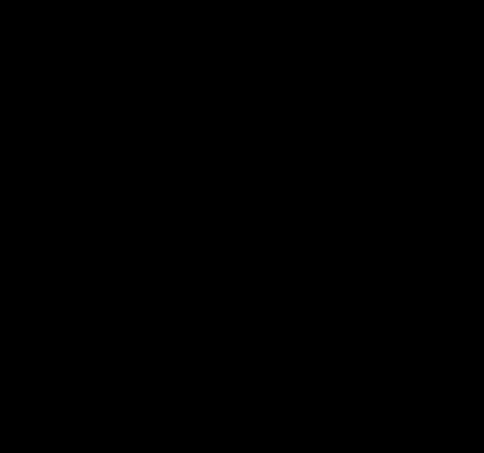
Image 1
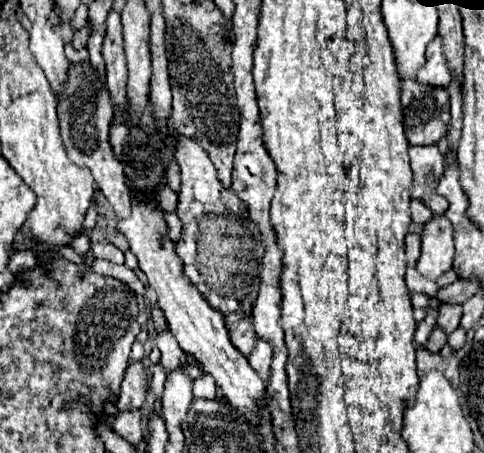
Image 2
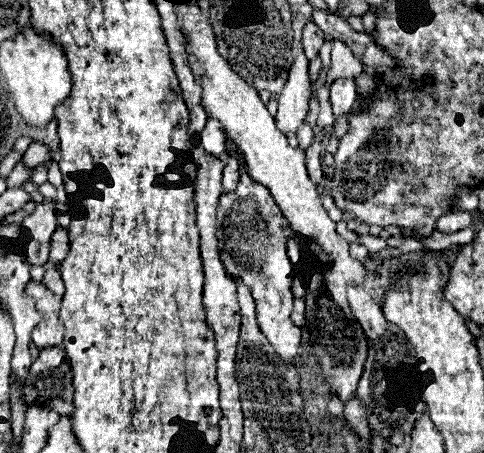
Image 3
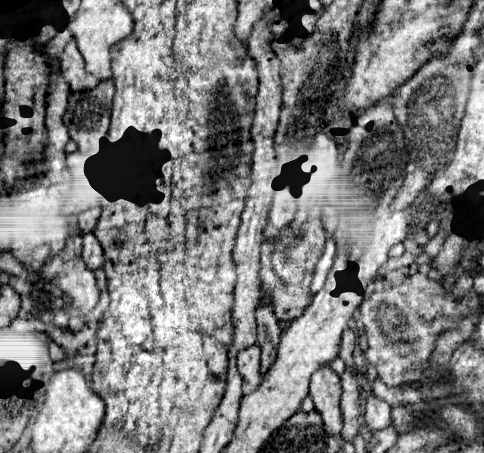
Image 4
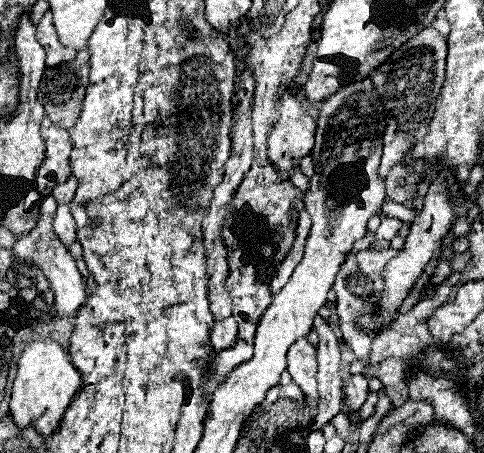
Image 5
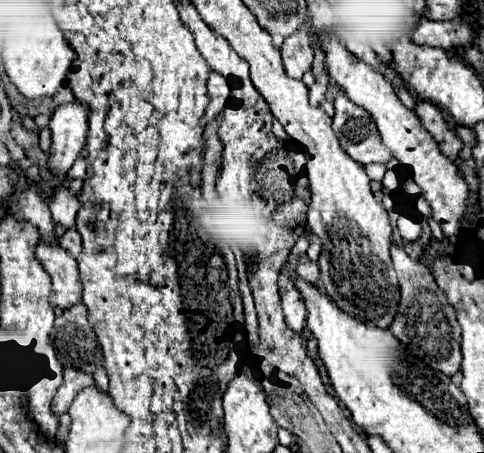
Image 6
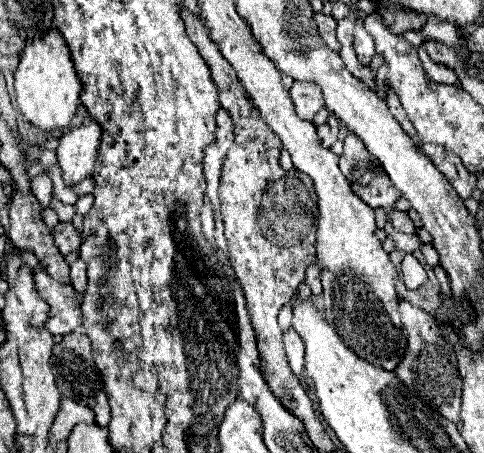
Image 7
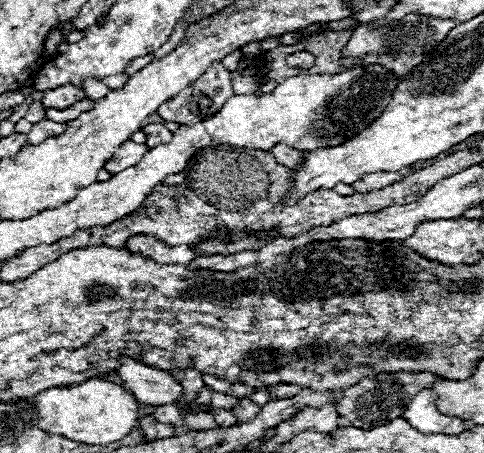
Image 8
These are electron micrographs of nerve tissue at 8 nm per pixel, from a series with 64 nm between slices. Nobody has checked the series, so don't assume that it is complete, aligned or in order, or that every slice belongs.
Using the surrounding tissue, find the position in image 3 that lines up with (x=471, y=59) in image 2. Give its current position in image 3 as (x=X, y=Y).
(x=3, y=430)

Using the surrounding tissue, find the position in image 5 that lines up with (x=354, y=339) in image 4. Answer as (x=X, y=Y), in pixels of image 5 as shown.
(x=331, y=314)

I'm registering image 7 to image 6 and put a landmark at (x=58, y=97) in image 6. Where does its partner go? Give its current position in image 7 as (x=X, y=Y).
(x=68, y=124)

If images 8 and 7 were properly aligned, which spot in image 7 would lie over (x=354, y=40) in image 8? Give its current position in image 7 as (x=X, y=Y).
(x=436, y=326)

